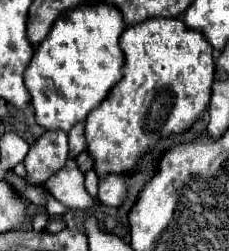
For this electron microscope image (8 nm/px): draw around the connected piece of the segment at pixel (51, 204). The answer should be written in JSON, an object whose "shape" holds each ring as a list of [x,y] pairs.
{"shape":[[[44,185],[38,186],[39,188],[43,189],[47,193],[47,201],[46,201],[46,210],[48,214],[53,216],[63,215],[68,211],[68,208],[64,206],[62,203],[57,201],[53,195],[45,188]]]}

